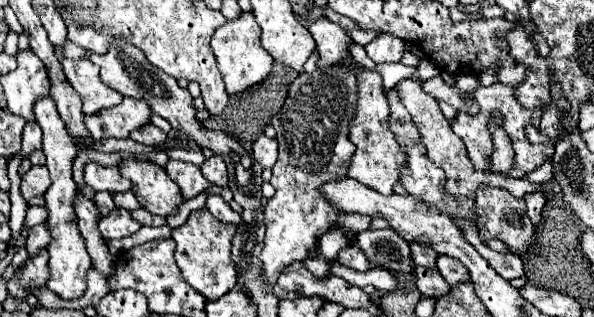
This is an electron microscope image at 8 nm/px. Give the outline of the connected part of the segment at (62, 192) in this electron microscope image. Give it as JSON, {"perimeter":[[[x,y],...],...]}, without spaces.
{"perimeter":[[[48,98],[48,100],[40,100],[40,104],[36,104],[36,122],[40,124],[40,128],[44,130],[44,154],[46,154],[46,168],[50,170],[50,178],[52,178],[52,186],[46,190],[44,198],[46,198],[46,208],[50,210],[50,218],[48,218],[48,230],[52,234],[52,240],[48,244],[48,252],[50,252],[50,272],[52,272],[52,280],[46,284],[58,298],[62,300],[76,300],[84,294],[86,290],[86,272],[90,270],[90,256],[86,252],[86,242],[78,230],[76,220],[76,212],[72,208],[72,200],[76,196],[76,182],[72,180],[72,162],[78,154],[78,148],[74,144],[74,140],[70,138],[70,134],[64,128],[64,122],[58,116],[56,104]]]}

